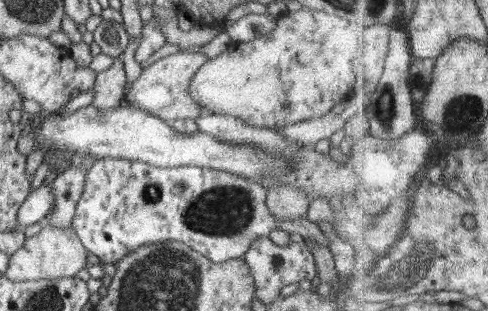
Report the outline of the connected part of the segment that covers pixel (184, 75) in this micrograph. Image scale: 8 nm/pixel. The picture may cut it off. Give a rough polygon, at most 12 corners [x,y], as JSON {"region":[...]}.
{"region":[[187,49],[145,66],[124,104],[166,122],[204,113],[189,85],[207,61]]}

